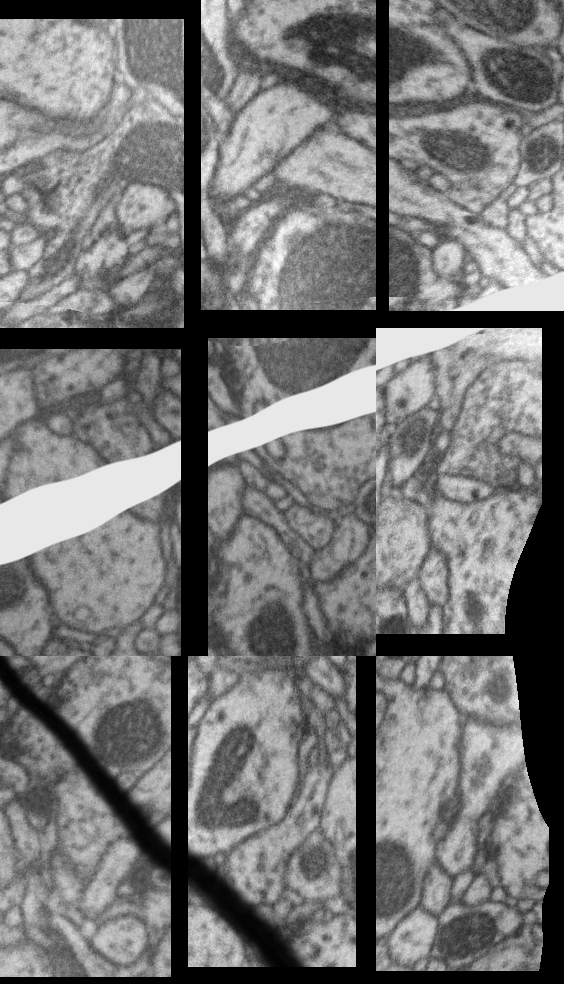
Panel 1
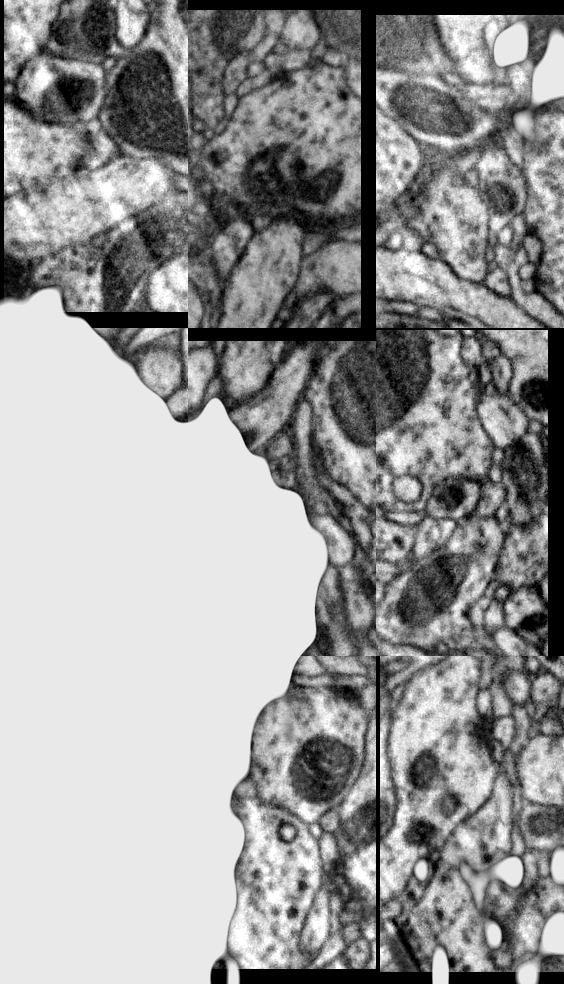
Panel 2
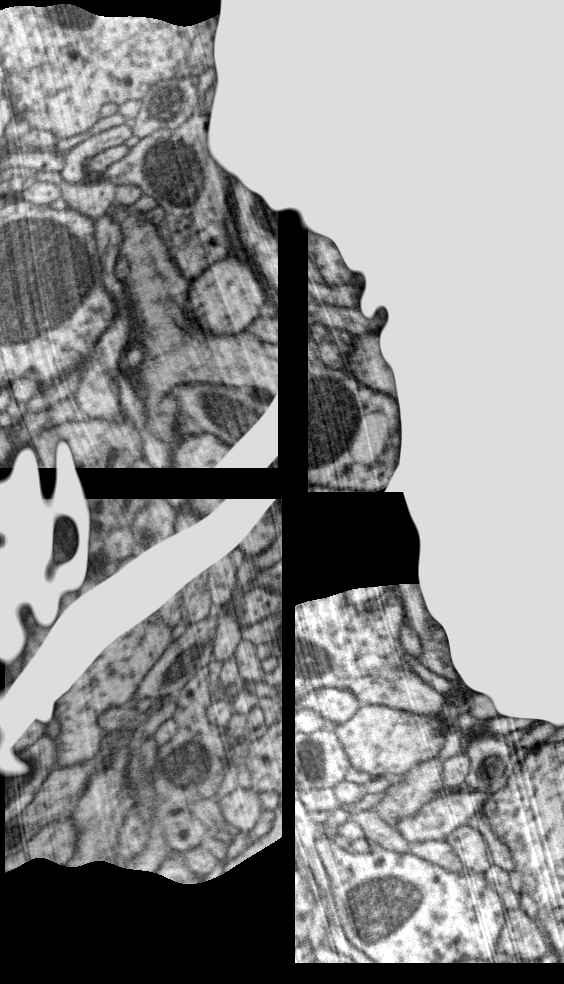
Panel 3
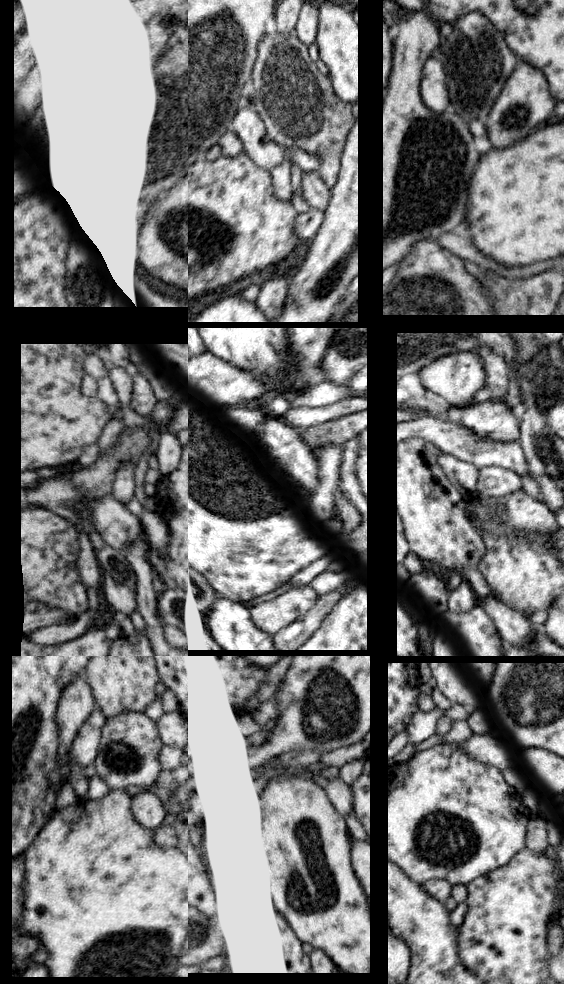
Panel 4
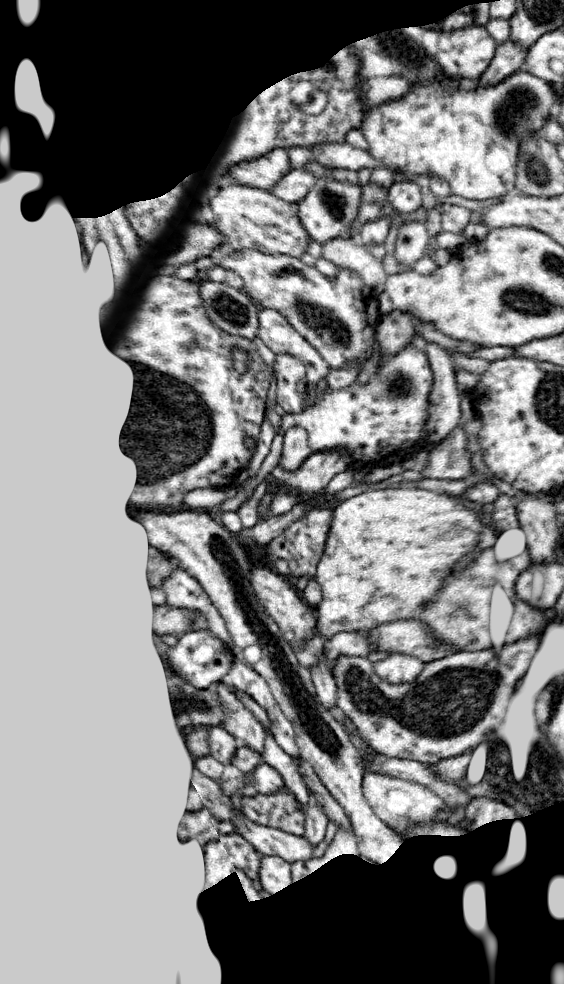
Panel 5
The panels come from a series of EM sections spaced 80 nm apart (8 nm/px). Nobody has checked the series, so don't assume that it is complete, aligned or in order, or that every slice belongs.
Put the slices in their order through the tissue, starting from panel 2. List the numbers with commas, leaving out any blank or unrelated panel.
2, 5, 1, 4, 3

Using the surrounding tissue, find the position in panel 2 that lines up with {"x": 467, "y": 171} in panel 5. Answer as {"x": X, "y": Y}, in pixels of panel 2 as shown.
{"x": 551, "y": 754}

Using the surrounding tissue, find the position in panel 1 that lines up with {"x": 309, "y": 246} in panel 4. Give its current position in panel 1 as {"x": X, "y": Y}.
{"x": 234, "y": 34}

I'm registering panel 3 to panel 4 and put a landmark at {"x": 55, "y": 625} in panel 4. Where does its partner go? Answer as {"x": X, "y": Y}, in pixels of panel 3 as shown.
{"x": 427, "y": 650}

